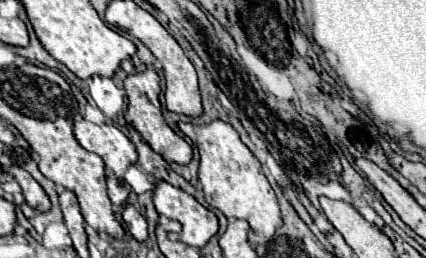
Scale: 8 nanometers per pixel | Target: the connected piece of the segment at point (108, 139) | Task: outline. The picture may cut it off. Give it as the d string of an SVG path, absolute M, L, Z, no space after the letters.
M75 117L75 127L73 127L73 131L75 131L75 139L81 143L83 149L87 149L87 151L91 151L91 153L97 153L97 155L105 161L105 165L107 165L105 173L107 173L109 199L111 199L115 205L125 205L131 187L125 183L123 175L125 175L127 167L137 161L137 149L135 149L135 145L129 141L127 135L123 135L123 133L121 133L115 125L111 125L111 123L95 125L95 123L91 123L91 121L85 121L83 117Z

